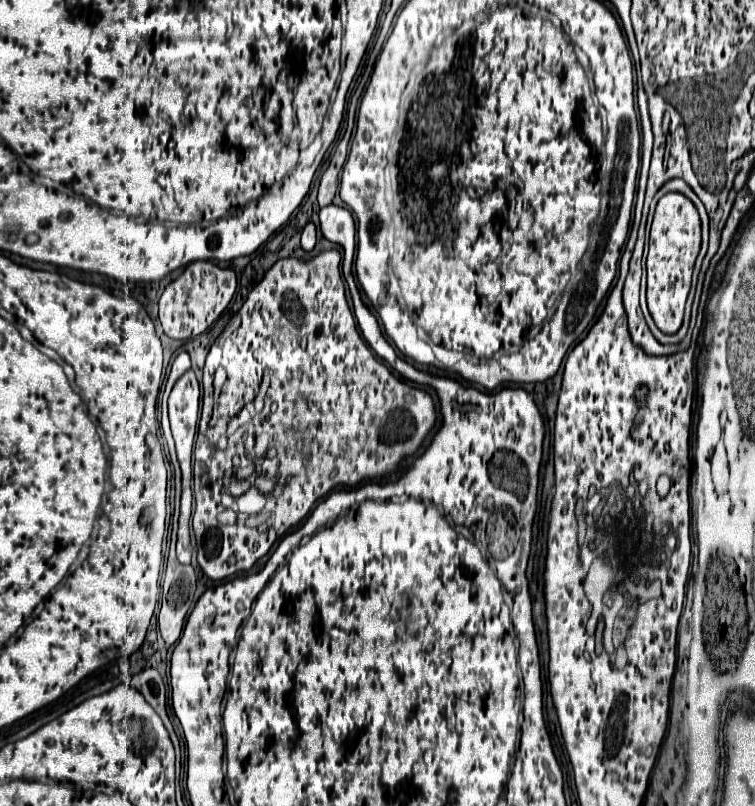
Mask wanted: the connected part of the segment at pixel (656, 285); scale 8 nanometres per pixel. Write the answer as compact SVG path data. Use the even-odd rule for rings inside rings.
M680 192L664 194L654 212L650 228L650 248L646 260L648 310L664 334L676 334L684 320L684 304L692 286L692 270L700 252L700 216L690 198Z

